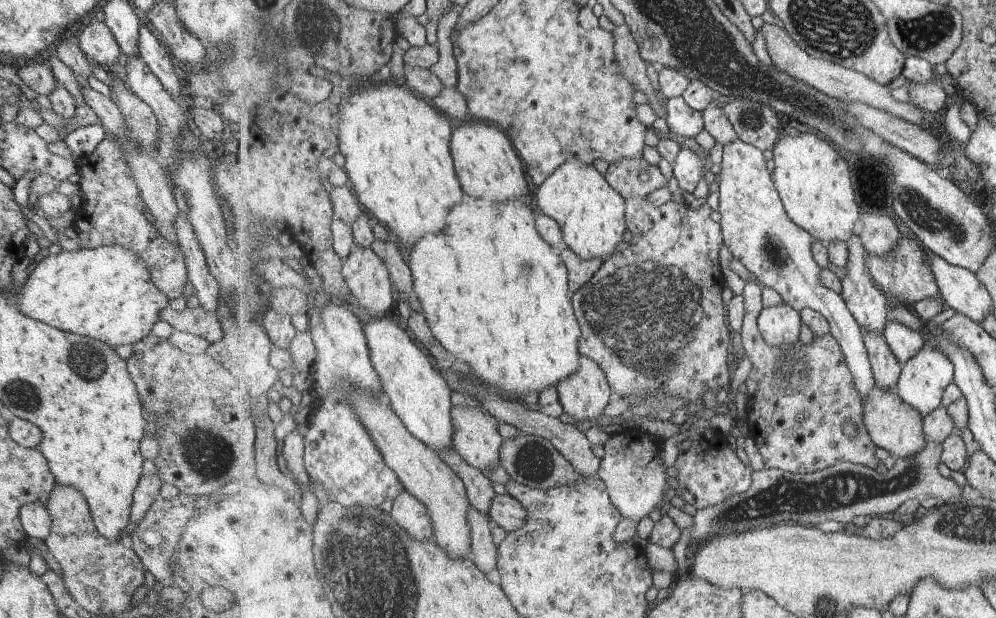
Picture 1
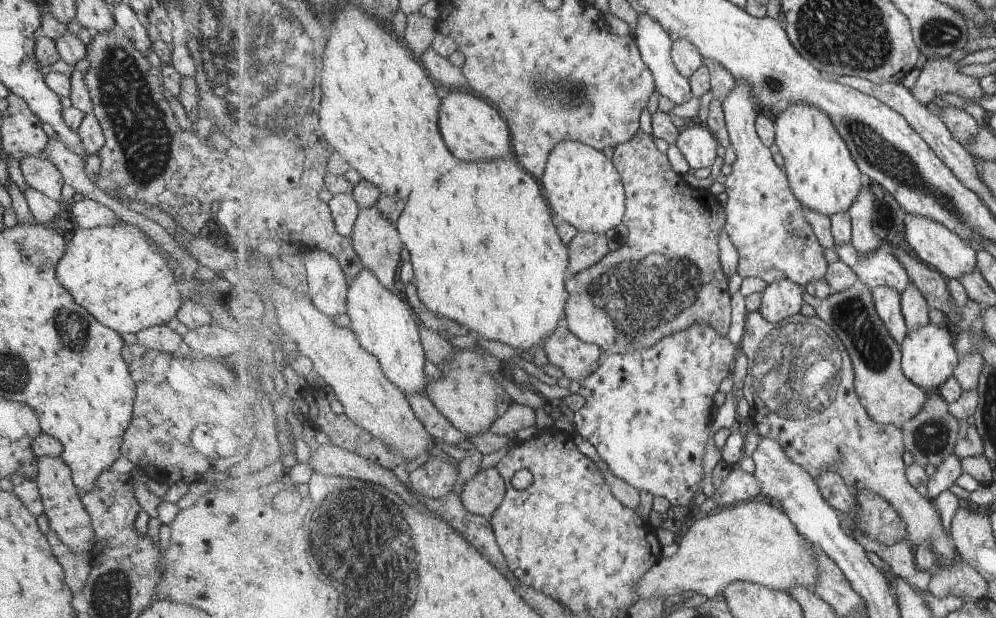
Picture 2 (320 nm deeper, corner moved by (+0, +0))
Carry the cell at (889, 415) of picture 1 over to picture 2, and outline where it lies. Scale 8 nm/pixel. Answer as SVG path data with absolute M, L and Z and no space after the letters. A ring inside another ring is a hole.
M868 286L849 288L843 292L833 293L827 300L819 300L805 294L805 300L811 302L817 314L841 336L842 343L852 357L855 376L855 389L861 404L869 416L879 424L893 424L903 430L909 420L913 420L927 402L928 393L921 386L914 384L902 369L902 351L889 334L883 320L876 310L874 295Z

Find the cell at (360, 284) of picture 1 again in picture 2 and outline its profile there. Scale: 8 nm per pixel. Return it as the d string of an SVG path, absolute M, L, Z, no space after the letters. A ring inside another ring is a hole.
M377 206L367 208L367 210L361 210L351 240L353 241L357 256L363 262L364 269L371 270L385 288L394 290L401 263L403 242L399 238L397 228L393 226L393 222L389 218L385 218Z

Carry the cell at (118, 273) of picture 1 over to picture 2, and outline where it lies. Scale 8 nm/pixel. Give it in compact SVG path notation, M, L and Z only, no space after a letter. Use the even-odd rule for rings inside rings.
M122 221L115 226L76 229L55 266L55 278L61 287L67 290L71 300L85 312L89 312L102 326L113 330L119 336L122 333L135 335L151 326L166 325L176 317L184 299L167 260L157 252L157 248L141 230Z

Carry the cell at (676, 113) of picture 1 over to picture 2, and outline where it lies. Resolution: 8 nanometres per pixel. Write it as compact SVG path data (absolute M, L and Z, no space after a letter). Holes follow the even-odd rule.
M639 14L634 36L643 61L653 72L656 91L676 105L691 100L693 92L690 80L672 62L674 42L667 30L650 15Z

